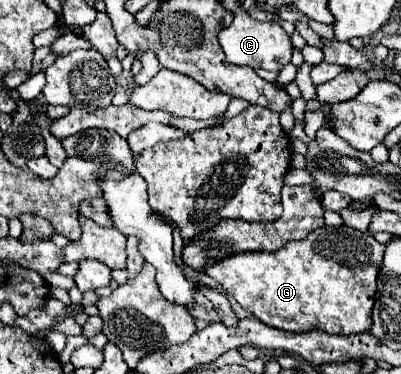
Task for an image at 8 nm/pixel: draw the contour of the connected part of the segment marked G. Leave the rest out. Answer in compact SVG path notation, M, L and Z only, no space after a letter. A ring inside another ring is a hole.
M323 226L309 234L305 240L289 242L277 252L243 252L205 268L223 290L233 296L245 310L267 326L275 326L287 332L323 330L329 334L359 334L371 328L371 308L375 302L377 268L381 266L385 244L379 244L373 236L363 234L349 226Z

